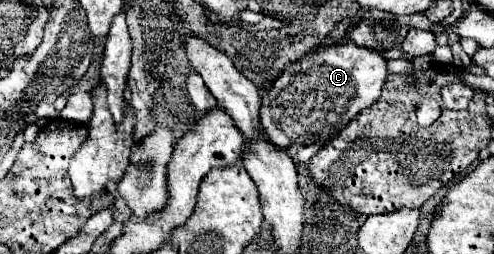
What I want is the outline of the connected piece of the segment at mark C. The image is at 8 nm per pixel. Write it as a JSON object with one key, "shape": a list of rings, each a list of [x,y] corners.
{"shape":[[[343,42],[323,48],[293,62],[261,98],[261,136],[275,148],[289,150],[329,140],[343,130],[361,110],[373,106],[387,78],[387,62],[381,54]]]}

